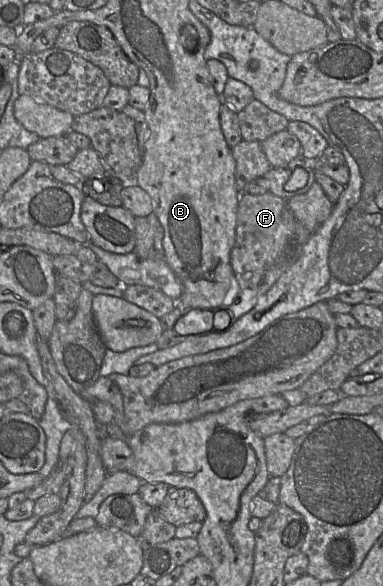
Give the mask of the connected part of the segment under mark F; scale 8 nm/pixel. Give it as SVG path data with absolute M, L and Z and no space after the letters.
M266 192L260 195L242 193L239 197L237 210L236 241L230 254L230 263L235 276L235 297L230 304L219 307L221 311L230 314L230 325L235 323L242 315L249 312L264 295L301 256L304 245L312 233L304 227L293 215L287 206L287 200Z

